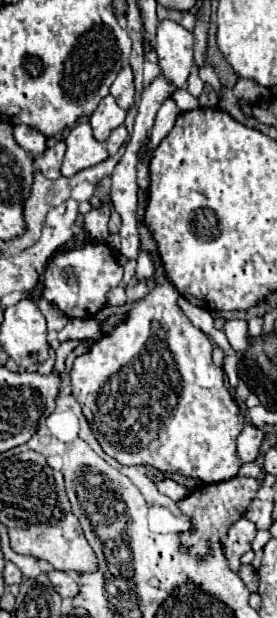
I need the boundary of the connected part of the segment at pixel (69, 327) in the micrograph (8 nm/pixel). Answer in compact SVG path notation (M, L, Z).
M69 319L65 329L61 329L57 335L61 343L71 341L71 339L85 339L85 337L93 341L101 337L101 327L93 319Z

